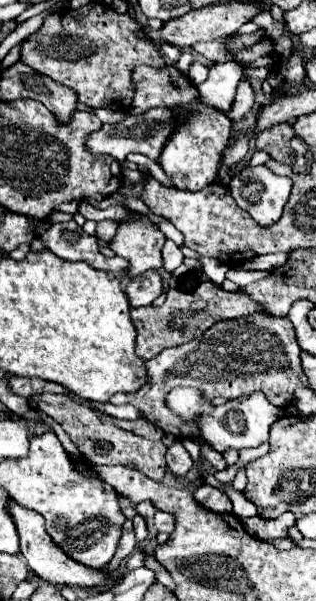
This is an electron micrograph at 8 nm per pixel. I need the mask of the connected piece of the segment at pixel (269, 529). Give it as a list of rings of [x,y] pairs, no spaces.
[[[290,512],[282,514],[282,517],[274,521],[260,521],[260,517],[250,517],[242,521],[246,531],[254,535],[260,541],[272,541],[272,539],[284,539],[288,537],[288,529],[295,525],[295,517]]]

